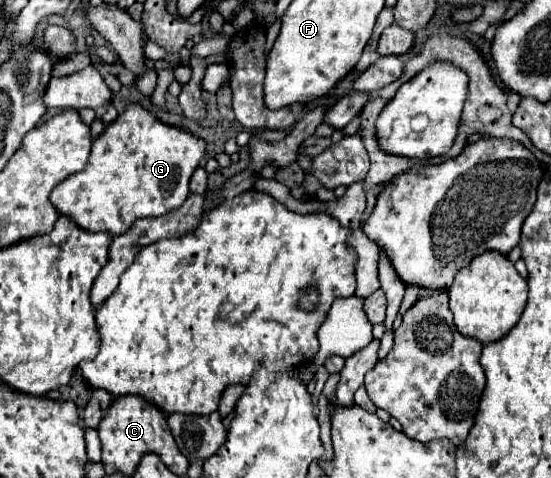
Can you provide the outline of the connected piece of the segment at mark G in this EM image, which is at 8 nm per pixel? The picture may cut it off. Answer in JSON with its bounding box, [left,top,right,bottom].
[52,105,206,237]

